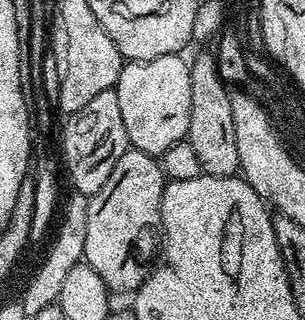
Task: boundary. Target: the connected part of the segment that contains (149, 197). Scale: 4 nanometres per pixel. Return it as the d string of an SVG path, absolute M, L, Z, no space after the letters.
M128 150L118 157L118 165L114 165L114 173L106 177L106 185L98 189L96 195L88 201L88 216L86 217L86 245L84 246L83 262L89 263L102 277L109 292L128 291L134 293L147 281L153 270L152 258L157 258L162 247L162 228L160 226L160 210L162 209L162 193L165 185L164 170L153 156L145 151Z

